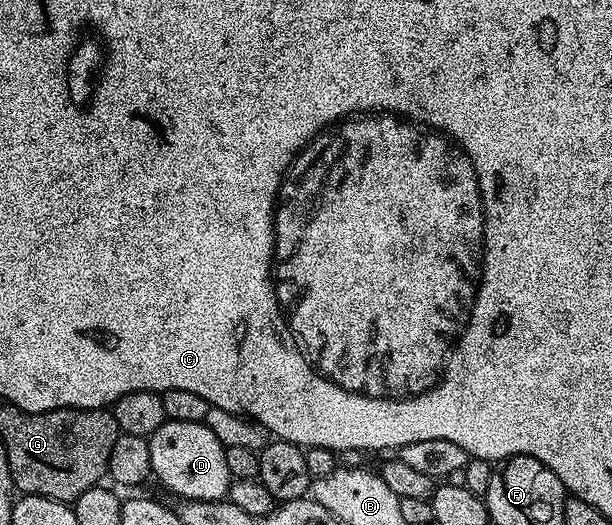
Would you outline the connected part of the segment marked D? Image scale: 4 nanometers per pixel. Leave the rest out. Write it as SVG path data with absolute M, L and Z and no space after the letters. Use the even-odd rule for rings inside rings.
M167 420L149 437L151 448L151 468L153 477L159 478L174 494L179 494L182 500L191 502L221 502L230 493L232 479L228 472L226 447L216 440L216 432L208 428L205 422L172 422Z

